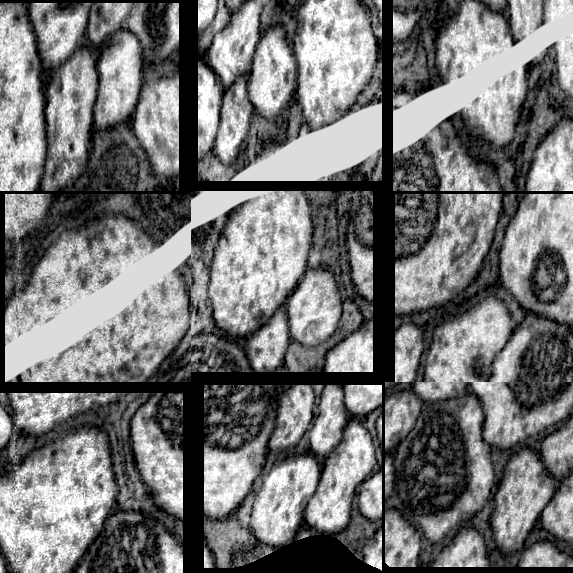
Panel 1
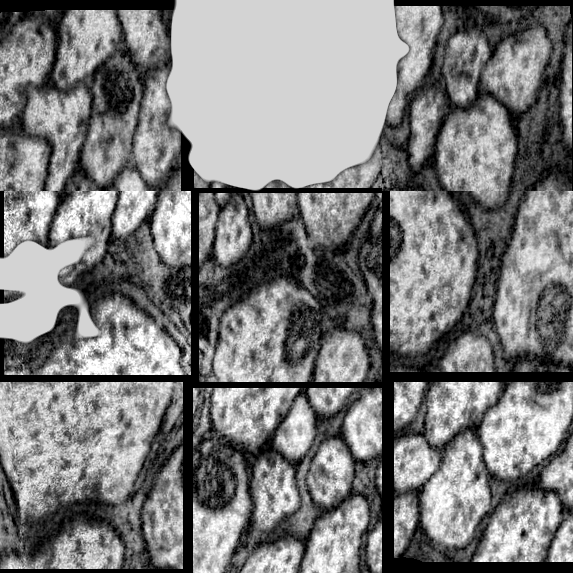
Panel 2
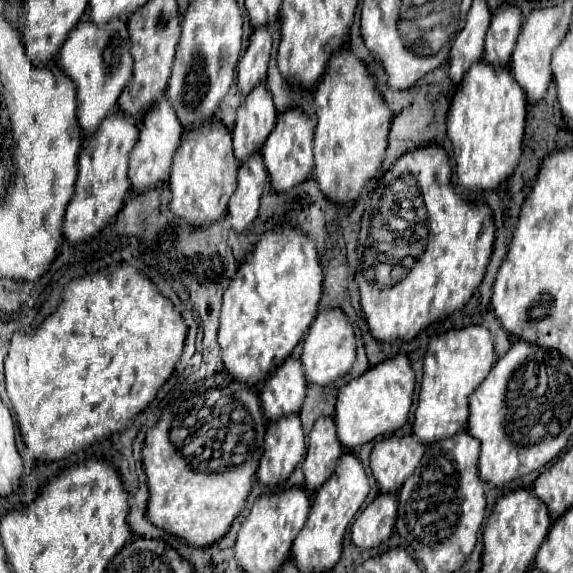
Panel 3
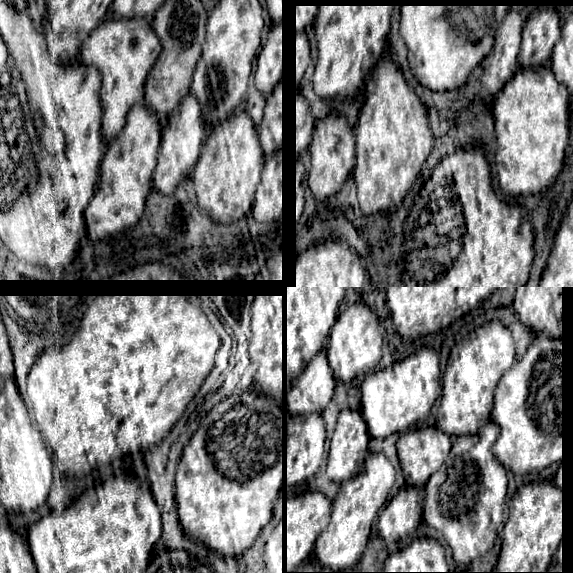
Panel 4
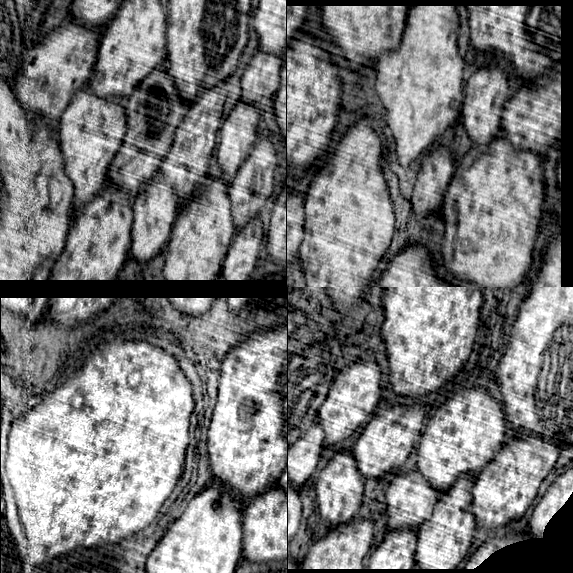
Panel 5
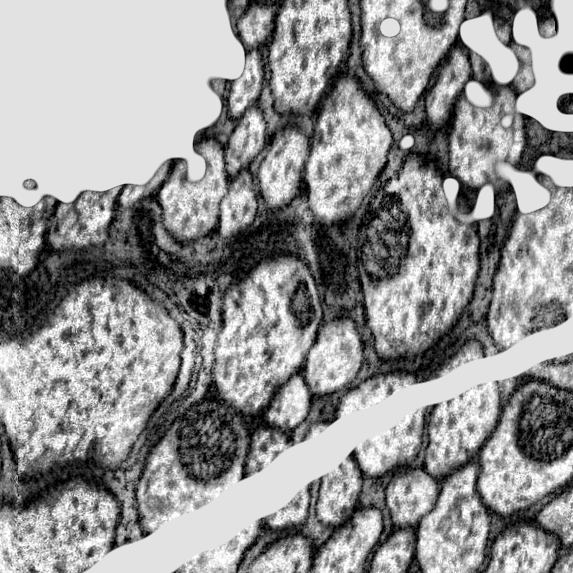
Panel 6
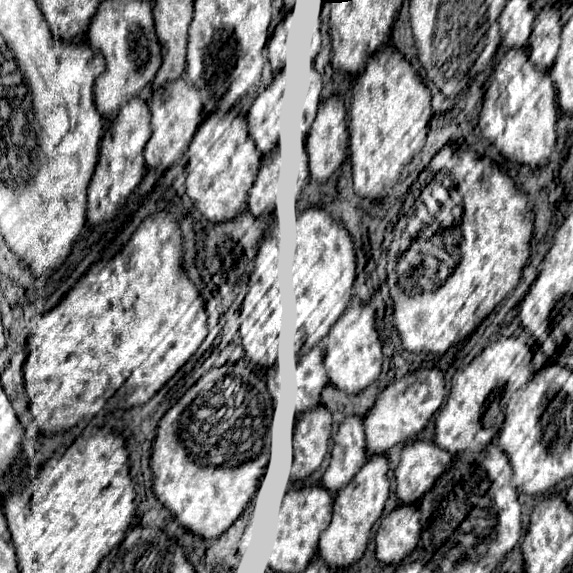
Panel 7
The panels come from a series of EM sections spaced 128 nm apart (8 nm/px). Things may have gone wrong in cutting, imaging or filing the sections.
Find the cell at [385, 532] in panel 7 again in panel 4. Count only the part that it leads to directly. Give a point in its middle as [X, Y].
[403, 514]

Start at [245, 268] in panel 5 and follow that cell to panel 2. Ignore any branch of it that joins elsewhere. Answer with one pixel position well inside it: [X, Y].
[233, 237]

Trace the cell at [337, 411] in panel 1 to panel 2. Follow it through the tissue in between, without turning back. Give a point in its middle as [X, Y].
[331, 476]

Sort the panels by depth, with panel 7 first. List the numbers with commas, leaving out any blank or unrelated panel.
7, 1, 3, 4, 6, 2, 5

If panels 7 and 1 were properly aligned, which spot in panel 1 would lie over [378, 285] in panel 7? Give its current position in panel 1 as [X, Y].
[336, 235]

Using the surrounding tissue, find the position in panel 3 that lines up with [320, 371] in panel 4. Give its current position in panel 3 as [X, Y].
[298, 386]

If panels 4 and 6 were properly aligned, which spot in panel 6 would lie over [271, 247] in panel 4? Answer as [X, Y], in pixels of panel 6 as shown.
[237, 254]

